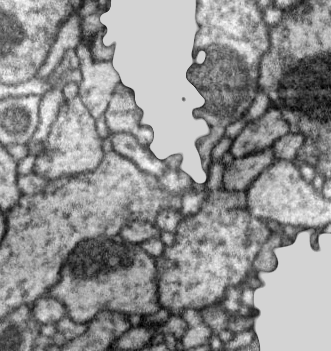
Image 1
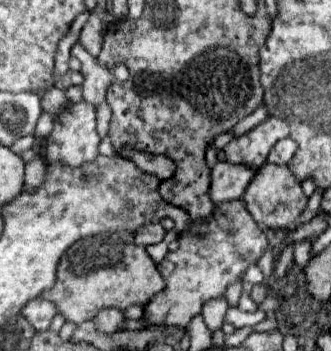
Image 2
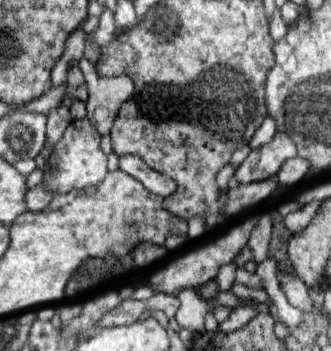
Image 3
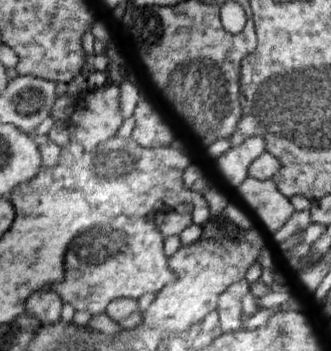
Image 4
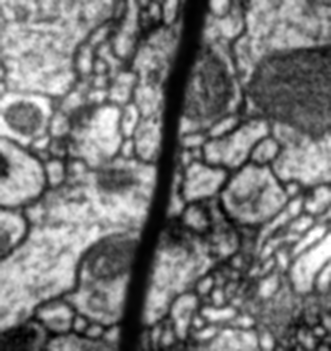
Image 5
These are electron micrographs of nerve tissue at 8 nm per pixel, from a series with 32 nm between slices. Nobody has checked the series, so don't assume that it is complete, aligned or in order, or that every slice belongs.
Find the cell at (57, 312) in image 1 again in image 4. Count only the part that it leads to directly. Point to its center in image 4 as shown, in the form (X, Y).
(45, 305)

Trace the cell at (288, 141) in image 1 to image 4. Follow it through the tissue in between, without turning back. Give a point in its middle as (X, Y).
(264, 169)

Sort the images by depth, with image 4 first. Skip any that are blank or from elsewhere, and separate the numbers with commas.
4, 5, 2, 3, 1

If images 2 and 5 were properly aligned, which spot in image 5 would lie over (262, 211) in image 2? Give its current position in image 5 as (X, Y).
(239, 208)

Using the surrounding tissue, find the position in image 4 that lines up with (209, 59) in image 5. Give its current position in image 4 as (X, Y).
(216, 77)

